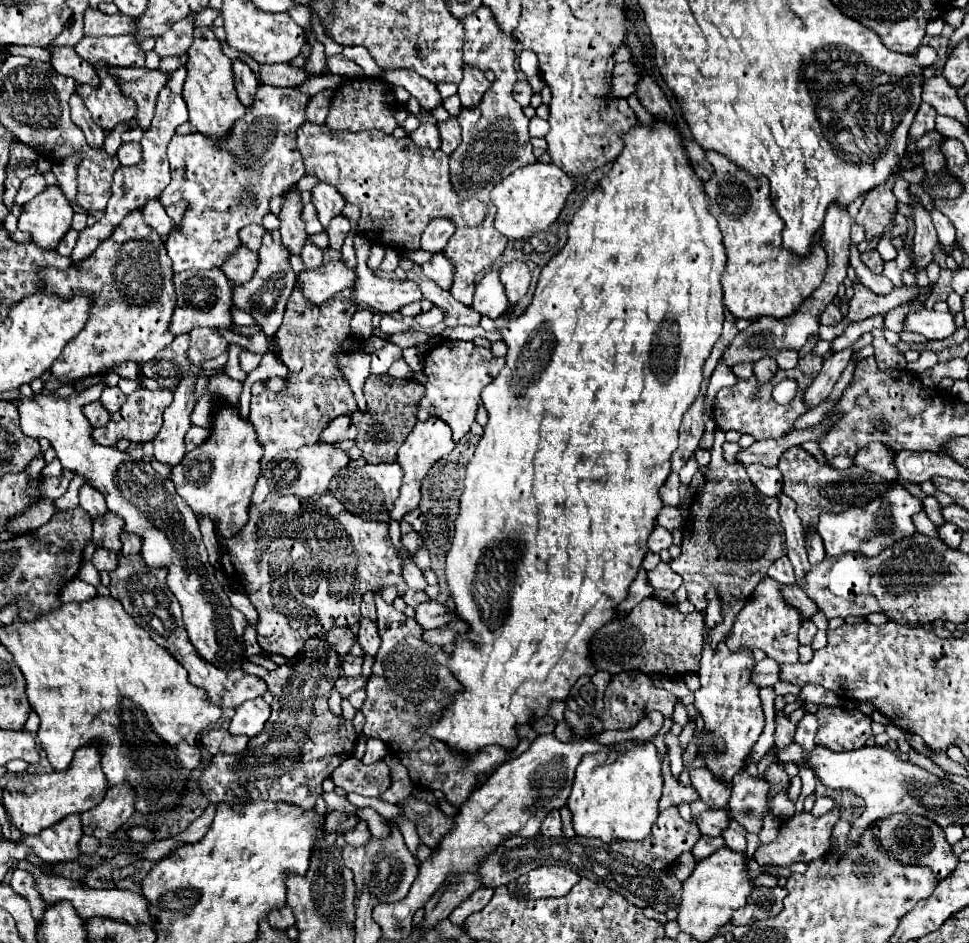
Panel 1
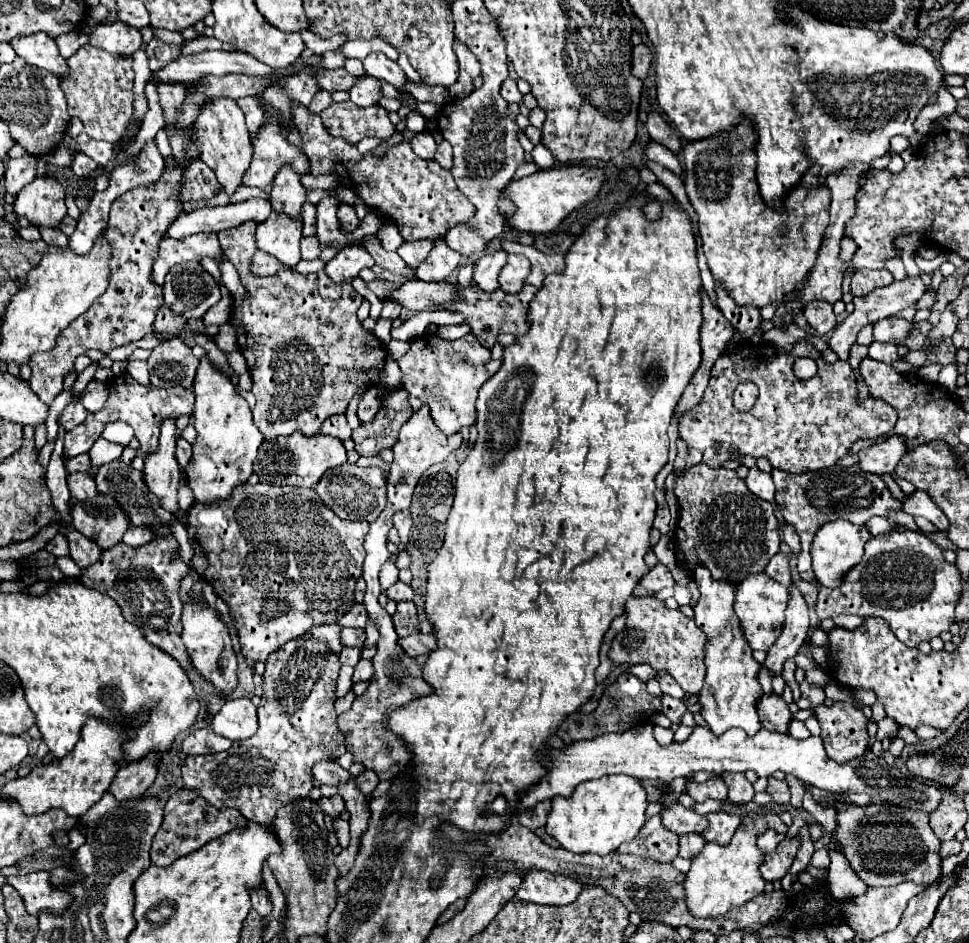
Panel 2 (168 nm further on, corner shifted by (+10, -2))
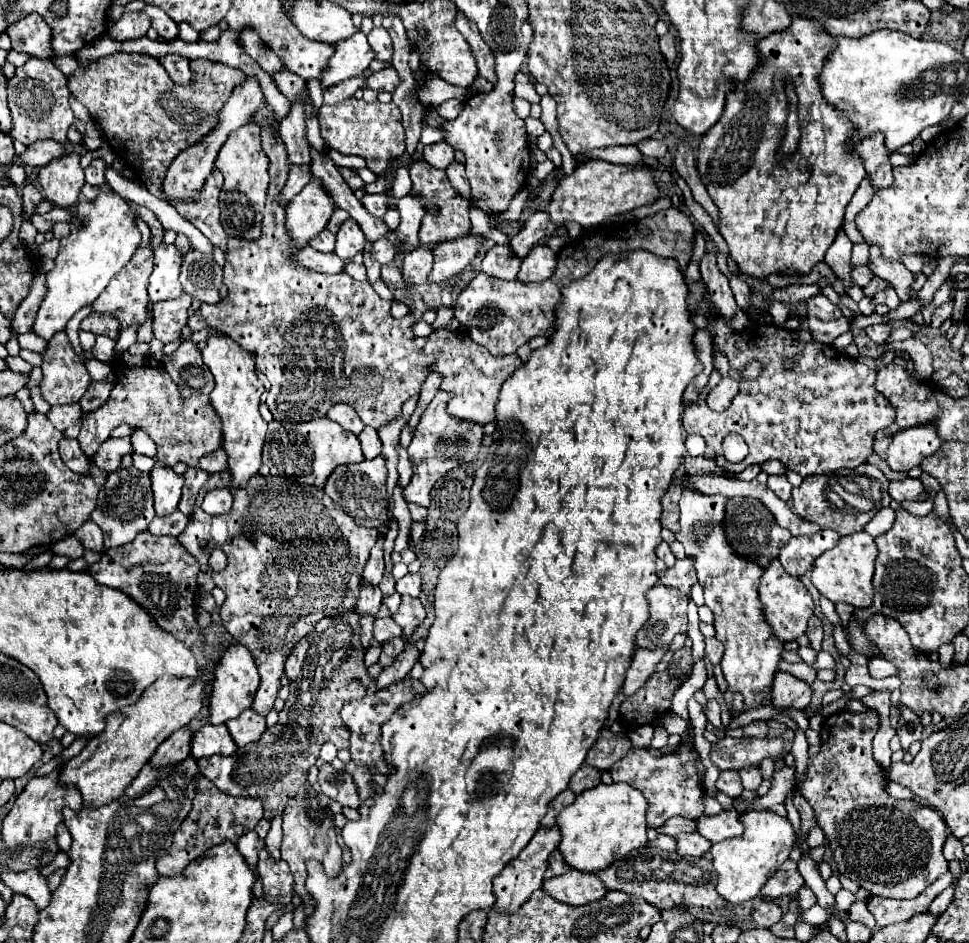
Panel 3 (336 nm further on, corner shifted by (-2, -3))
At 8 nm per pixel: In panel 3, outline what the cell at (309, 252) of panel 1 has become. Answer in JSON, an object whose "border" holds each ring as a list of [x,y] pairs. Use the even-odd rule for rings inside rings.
{"border":[[[327,229],[321,231],[321,235],[313,237],[311,247],[321,251],[321,253],[333,253],[333,249],[335,249],[335,233],[329,233]]]}

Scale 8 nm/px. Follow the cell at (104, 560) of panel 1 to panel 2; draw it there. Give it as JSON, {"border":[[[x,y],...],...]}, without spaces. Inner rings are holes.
{"border":[[[69,530],[67,540],[69,540],[69,554],[81,570],[89,568],[91,564],[95,564],[101,558],[101,548],[93,540],[85,538],[81,532]]]}

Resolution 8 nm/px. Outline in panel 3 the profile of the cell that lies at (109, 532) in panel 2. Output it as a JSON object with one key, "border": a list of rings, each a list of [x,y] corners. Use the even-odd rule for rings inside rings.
{"border":[[[117,467],[109,473],[107,483],[101,487],[97,497],[97,509],[91,519],[105,533],[105,549],[121,547],[135,539],[137,533],[145,531],[155,517],[153,509],[153,491],[151,491],[151,475],[143,473],[135,467]]]}

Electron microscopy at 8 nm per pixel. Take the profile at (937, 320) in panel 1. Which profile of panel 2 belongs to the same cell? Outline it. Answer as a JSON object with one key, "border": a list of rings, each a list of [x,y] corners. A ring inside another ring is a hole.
{"border":[[[891,316],[891,318],[883,318],[881,322],[875,324],[873,338],[875,338],[875,342],[901,344],[905,338],[909,338],[913,328],[915,328],[915,322],[909,322],[901,316]]]}

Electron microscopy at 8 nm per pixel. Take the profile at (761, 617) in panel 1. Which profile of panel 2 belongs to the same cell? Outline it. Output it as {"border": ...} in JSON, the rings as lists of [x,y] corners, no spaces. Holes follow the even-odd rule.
{"border":[[[765,572],[751,574],[737,586],[735,614],[741,620],[743,636],[753,650],[767,652],[769,646],[777,640],[777,636],[781,634],[781,628],[783,628],[783,622],[785,622],[783,612],[785,612],[787,600],[789,600],[789,590],[783,584],[771,580]]]}

